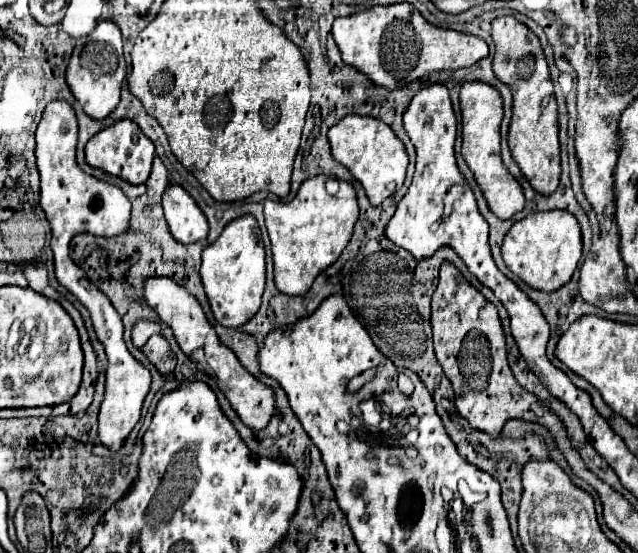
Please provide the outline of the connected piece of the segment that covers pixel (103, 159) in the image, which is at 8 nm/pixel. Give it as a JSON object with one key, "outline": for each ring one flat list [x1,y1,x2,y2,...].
{"outline":[[128,119,112,123,86,143,86,163,114,177,120,177,132,185,144,183,144,179,150,175,152,159,154,159,154,143,150,143,150,139,146,139,142,131,138,131,138,125]]}

